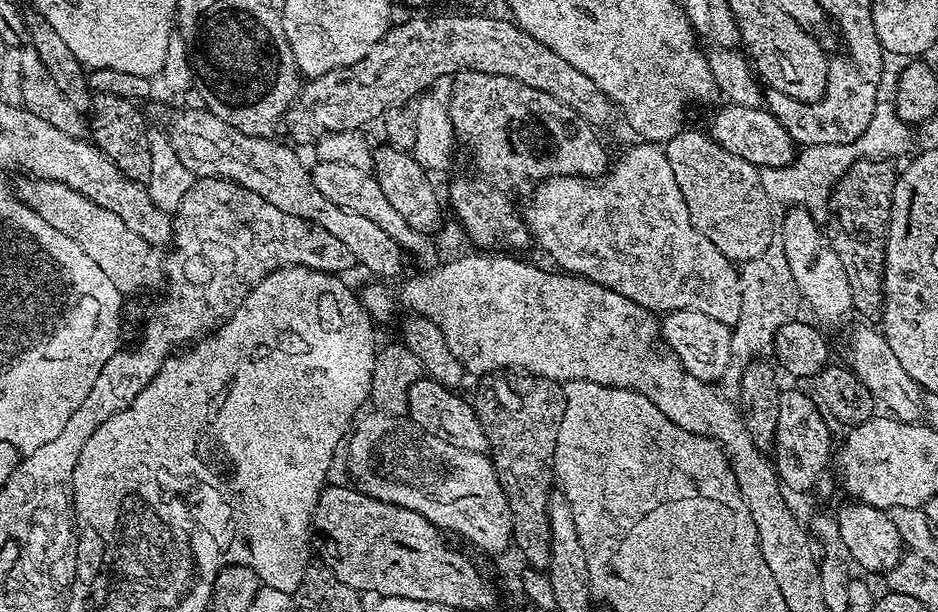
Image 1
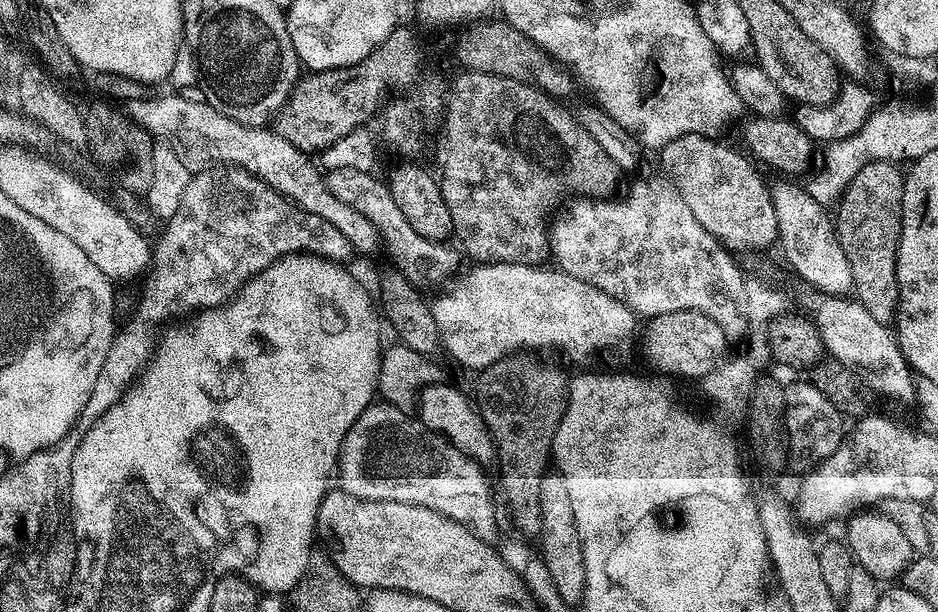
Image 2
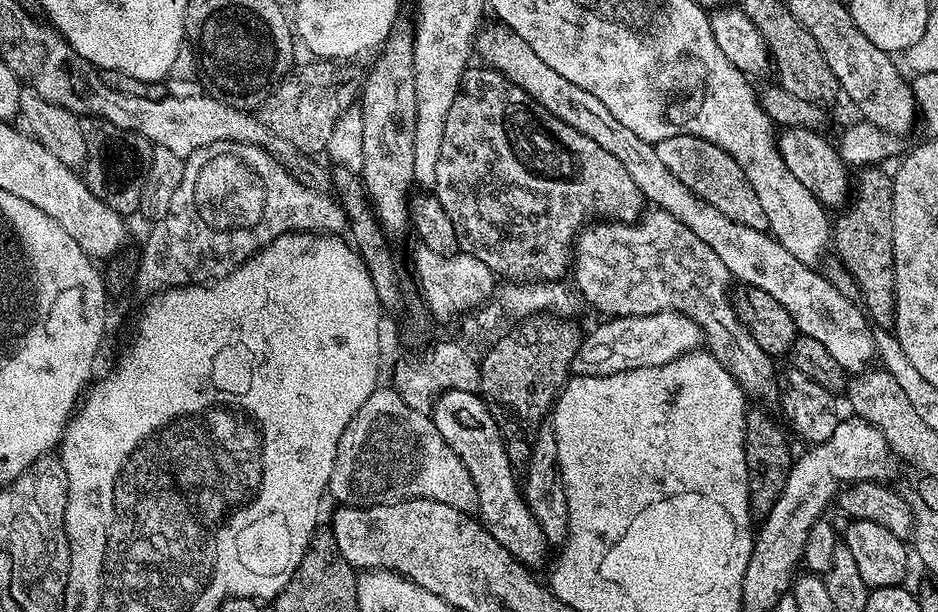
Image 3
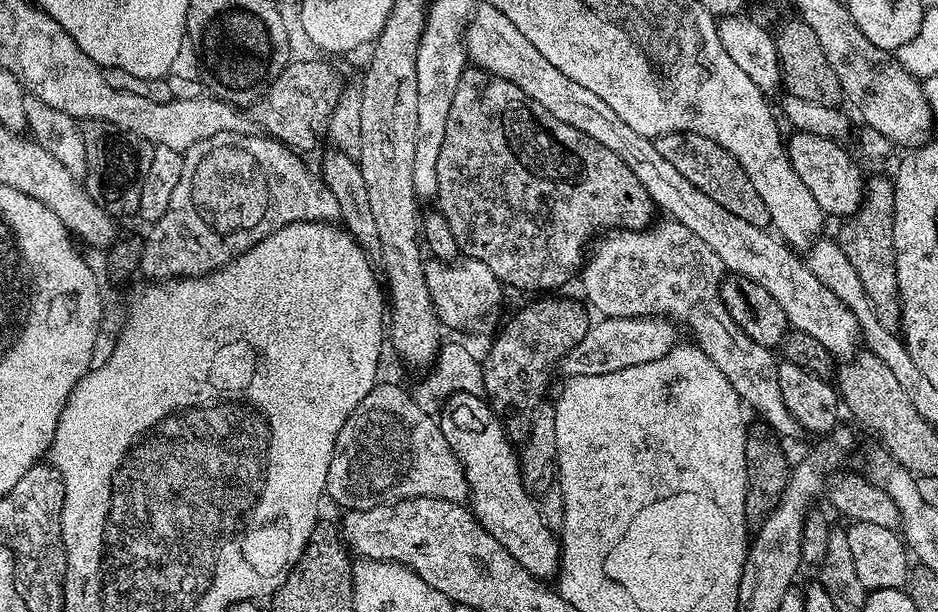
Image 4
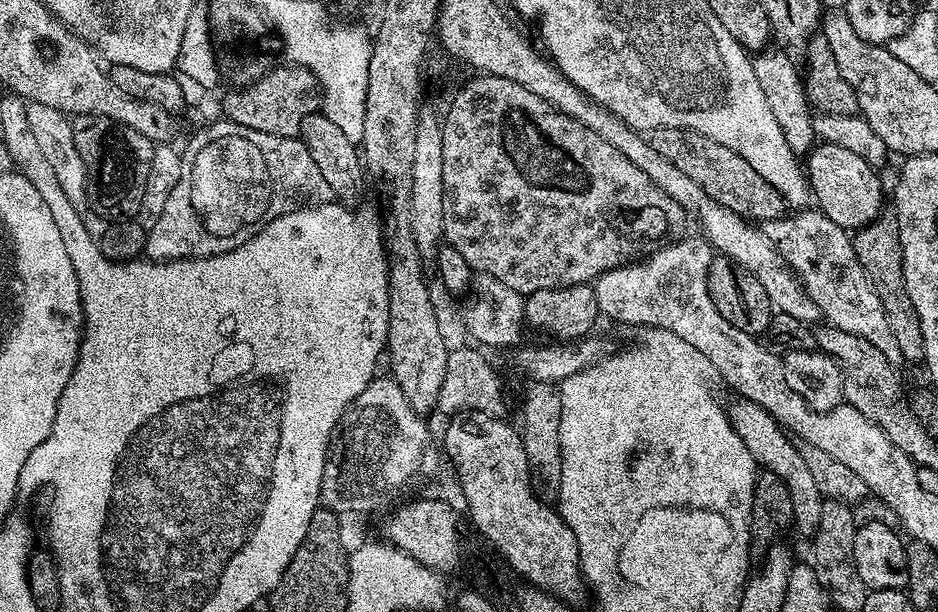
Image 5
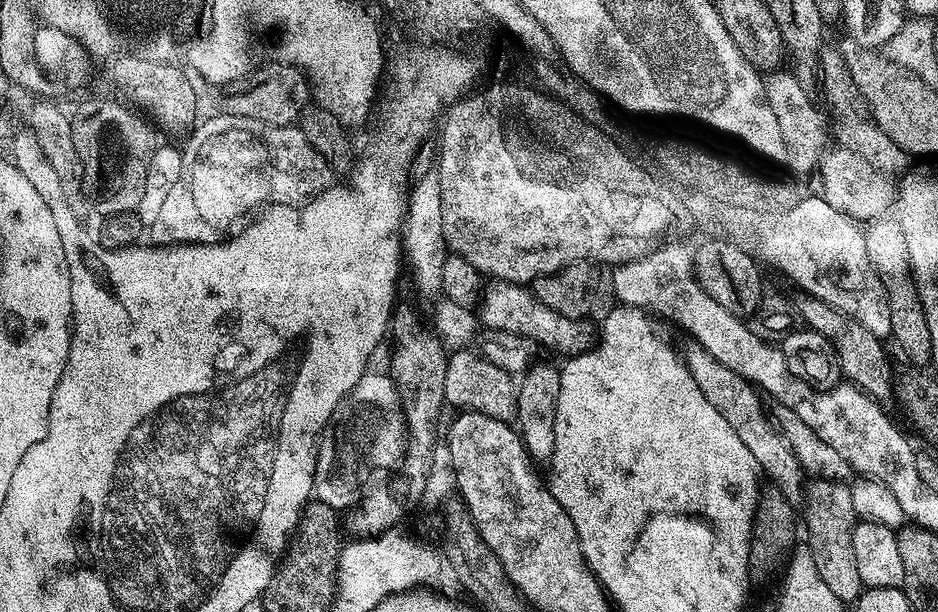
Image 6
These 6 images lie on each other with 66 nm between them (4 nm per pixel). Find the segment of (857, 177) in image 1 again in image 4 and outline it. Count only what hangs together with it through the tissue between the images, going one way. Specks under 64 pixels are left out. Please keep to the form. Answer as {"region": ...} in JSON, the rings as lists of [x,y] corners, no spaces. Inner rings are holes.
{"region":[[[868,176],[864,186],[864,199],[860,209],[843,221],[838,235],[840,249],[850,258],[858,278],[862,278],[862,290],[870,298],[872,308],[884,324],[900,324],[900,291],[898,270],[894,254],[894,180],[888,176]]]}

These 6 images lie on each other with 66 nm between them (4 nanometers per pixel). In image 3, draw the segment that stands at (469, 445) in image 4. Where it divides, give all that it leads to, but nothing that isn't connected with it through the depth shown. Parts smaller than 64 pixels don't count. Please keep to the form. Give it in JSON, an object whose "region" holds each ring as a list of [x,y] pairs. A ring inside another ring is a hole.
{"region":[[[450,390],[442,392],[432,405],[430,413],[434,426],[438,426],[438,434],[446,438],[450,450],[462,458],[466,470],[470,470],[470,478],[474,478],[474,486],[478,494],[478,519],[488,533],[516,560],[525,566],[533,566],[540,560],[546,549],[546,541],[540,533],[538,522],[524,502],[521,485],[512,477],[514,465],[510,462],[504,444],[500,440],[500,431],[490,414],[488,405],[480,399],[476,392]]]}

